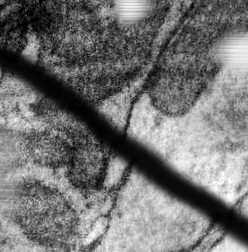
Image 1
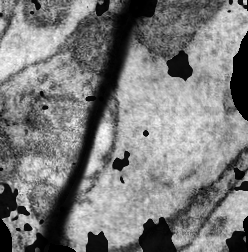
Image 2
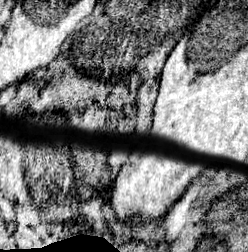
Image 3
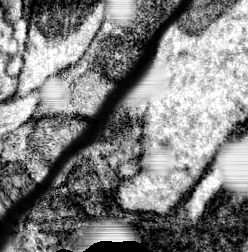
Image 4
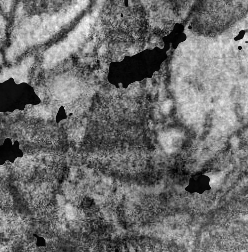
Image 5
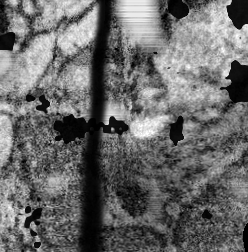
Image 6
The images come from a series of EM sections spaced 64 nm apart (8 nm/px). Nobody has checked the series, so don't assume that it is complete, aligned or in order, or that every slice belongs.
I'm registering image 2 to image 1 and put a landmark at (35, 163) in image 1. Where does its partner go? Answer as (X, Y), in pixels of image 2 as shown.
(39, 163)

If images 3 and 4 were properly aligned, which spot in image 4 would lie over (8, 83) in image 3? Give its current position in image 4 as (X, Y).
(32, 92)

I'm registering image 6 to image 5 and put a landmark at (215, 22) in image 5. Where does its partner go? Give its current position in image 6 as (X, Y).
(194, 10)

